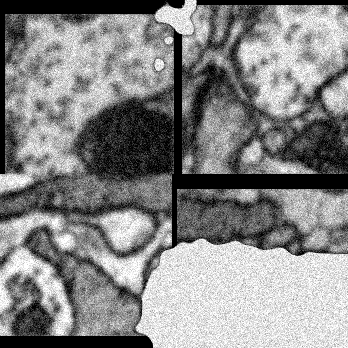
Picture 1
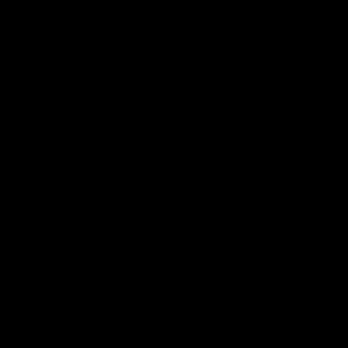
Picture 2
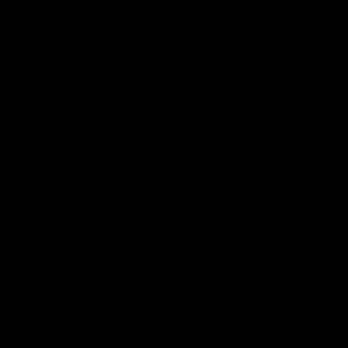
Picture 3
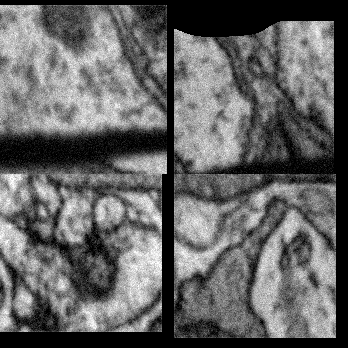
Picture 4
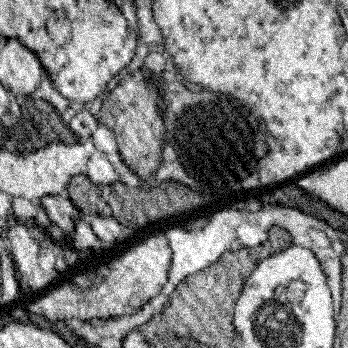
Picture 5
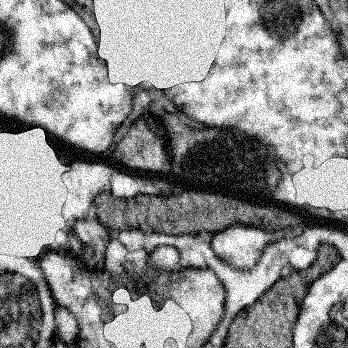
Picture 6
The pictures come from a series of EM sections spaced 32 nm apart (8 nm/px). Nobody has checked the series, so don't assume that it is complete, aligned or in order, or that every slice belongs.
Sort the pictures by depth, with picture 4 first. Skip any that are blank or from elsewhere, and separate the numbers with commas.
4, 1, 6, 5

